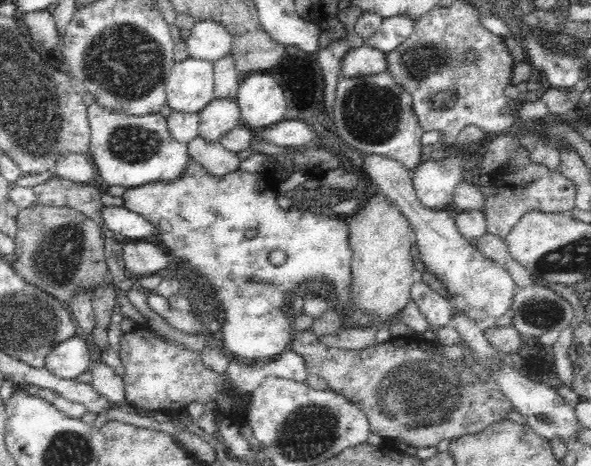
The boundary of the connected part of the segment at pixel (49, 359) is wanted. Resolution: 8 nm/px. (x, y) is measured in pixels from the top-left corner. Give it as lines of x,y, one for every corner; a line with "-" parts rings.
77,334
50,349
45,354
43,367
58,378
74,380
80,374
89,371
90,351
87,342

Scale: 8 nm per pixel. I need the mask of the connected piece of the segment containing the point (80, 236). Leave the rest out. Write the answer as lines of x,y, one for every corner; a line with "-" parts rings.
36,200
30,207
19,208
15,219
17,231
13,240
16,244
14,254
16,261
12,261
13,269
26,282
39,288
42,292
53,296
68,306
72,296
80,288
90,290
91,293
98,284
102,284
110,275
104,257
102,228
92,218
82,214
81,211
74,210
73,207
48,207

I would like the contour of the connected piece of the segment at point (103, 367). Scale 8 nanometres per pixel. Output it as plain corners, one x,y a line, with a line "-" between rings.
103,361
97,362
91,371
92,381
90,384
99,395
106,397
114,405
123,405
126,402
124,391
124,379

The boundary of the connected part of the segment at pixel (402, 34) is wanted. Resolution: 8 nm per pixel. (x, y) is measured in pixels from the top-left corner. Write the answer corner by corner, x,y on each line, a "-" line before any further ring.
406,15
385,18
374,36
368,38
368,41
364,41
364,45
388,54
406,41
412,34
414,24
414,17

